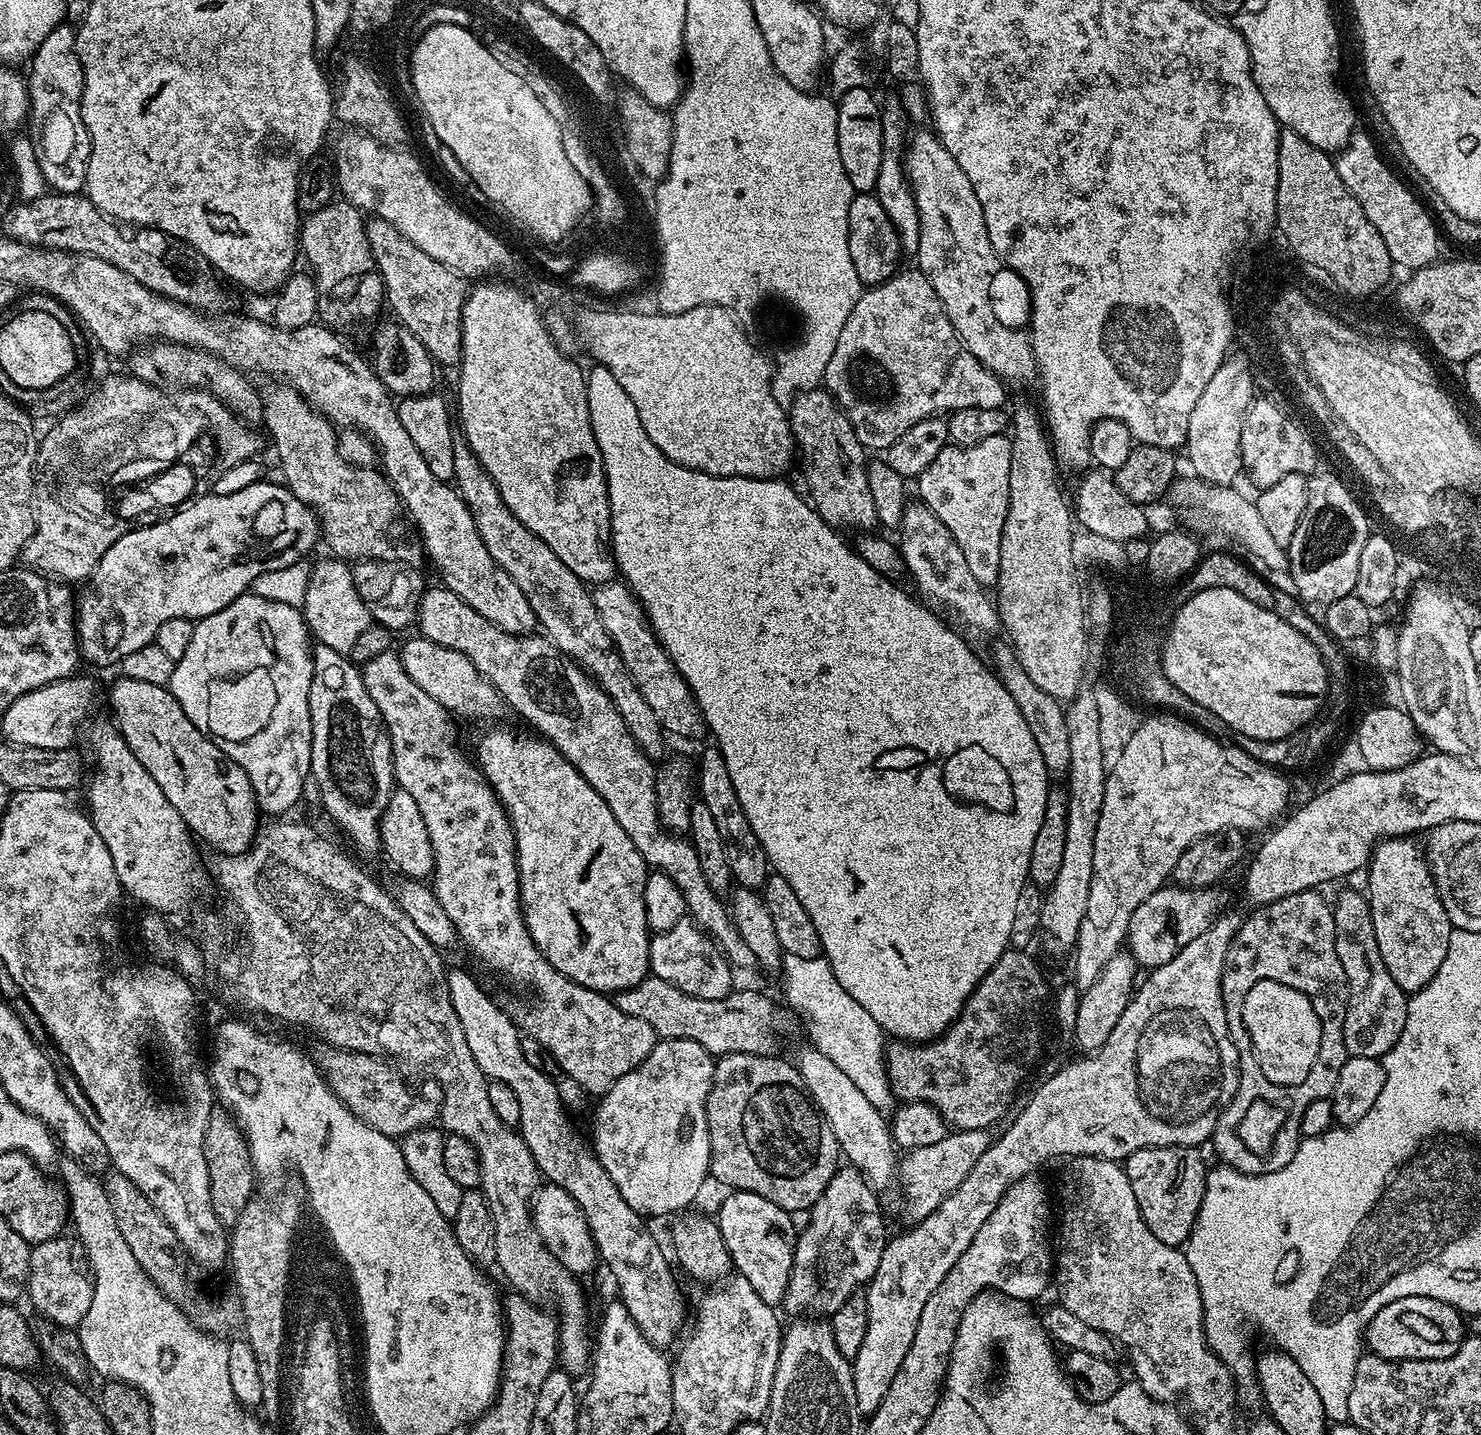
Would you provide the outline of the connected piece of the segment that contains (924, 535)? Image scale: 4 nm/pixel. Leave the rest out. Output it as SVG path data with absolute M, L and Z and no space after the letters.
M909 502L904 507L898 535L898 547L900 555L904 557L907 575L912 575L913 582L920 587L919 595L937 613L943 614L953 625L961 629L969 628L972 632L992 632L1001 627L1000 613L995 603L989 597L988 600L984 597L985 589L978 578L974 578L962 550L958 550L954 534L942 526L934 510L922 502Z

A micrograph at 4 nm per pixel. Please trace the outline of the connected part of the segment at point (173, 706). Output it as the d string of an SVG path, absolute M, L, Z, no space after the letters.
M123 678L117 681L112 688L112 712L116 715L114 723L120 730L120 737L126 742L126 746L130 746L134 758L138 758L142 766L146 766L150 778L154 778L154 782L162 786L162 794L170 798L170 806L178 810L193 837L197 841L205 840L210 847L217 848L217 853L226 856L237 856L250 848L261 827L262 813L246 770L242 770L238 762L231 760L213 737L198 730L198 726L194 726L194 722L186 718L186 710L182 710L182 706L167 687Z

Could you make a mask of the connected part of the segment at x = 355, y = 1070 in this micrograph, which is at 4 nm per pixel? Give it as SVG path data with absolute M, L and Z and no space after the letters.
M327 1042L317 1043L316 1049L311 1049L310 1055L316 1061L316 1067L324 1081L330 1086L332 1093L349 1108L362 1122L366 1122L374 1130L393 1138L403 1138L420 1129L427 1129L437 1123L440 1115L440 1107L444 1101L444 1095L437 1080L425 1079L425 1084L417 1092L411 1092L408 1084L391 1068L387 1059L370 1052L351 1052L348 1048L333 1048Z

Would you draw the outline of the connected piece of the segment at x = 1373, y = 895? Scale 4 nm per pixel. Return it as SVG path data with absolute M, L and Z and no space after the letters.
M1385 838L1372 850L1372 859L1366 869L1368 888L1366 895L1372 911L1374 934L1378 938L1378 950L1382 954L1382 962L1386 962L1386 970L1390 970L1390 978L1398 982L1405 994L1422 991L1438 974L1438 966L1442 966L1442 958L1446 958L1448 939L1453 932L1452 923L1446 914L1446 906L1442 906L1442 898L1436 889L1432 872L1428 868L1428 858L1423 847L1415 844L1412 838Z

